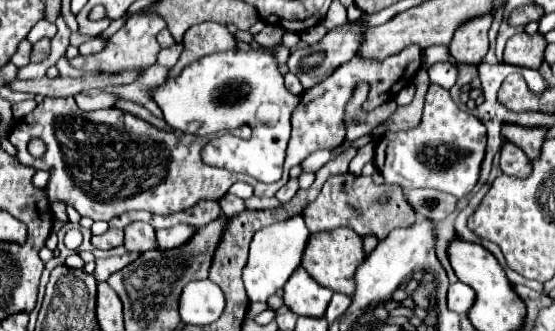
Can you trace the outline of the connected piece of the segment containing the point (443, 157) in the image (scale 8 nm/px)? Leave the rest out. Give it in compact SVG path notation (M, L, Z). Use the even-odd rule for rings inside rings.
M431 84L425 96L423 116L419 126L405 130L405 132L387 132L377 142L377 154L375 154L375 166L383 174L387 184L399 184L403 190L411 188L433 188L447 194L453 194L455 198L463 198L471 192L471 188L479 180L479 168L481 160L485 156L485 126L471 114L463 112L453 100L449 90L441 88L439 84Z

